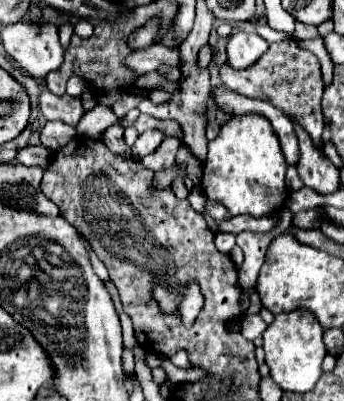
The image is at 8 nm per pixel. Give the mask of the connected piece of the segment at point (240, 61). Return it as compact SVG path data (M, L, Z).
M238 31L228 37L228 63L234 69L246 69L256 63L260 55L266 53L266 49L268 43L260 35Z

